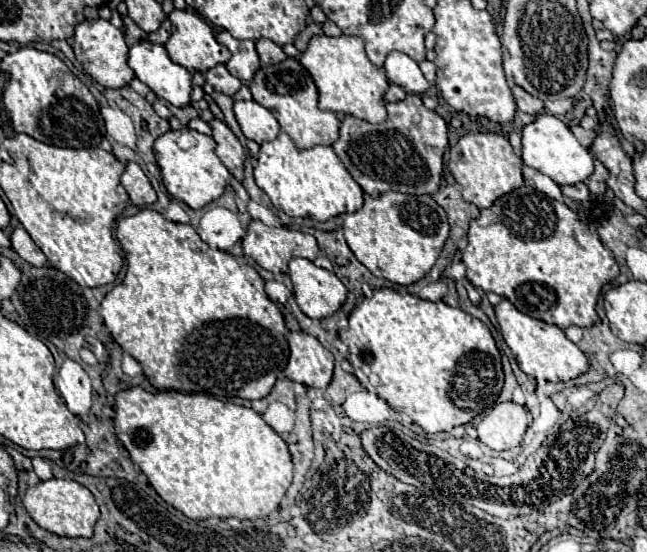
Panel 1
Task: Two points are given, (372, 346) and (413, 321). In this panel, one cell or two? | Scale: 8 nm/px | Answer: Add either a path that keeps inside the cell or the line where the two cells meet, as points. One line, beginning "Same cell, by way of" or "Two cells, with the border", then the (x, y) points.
Same cell, by way of (383, 336), (390, 331)

